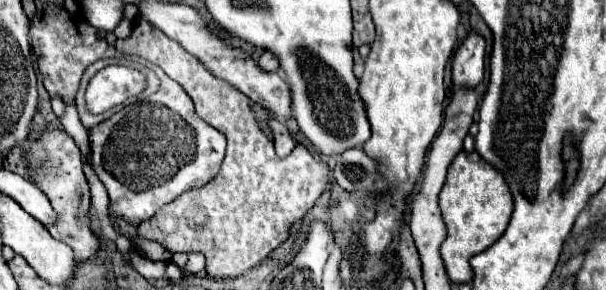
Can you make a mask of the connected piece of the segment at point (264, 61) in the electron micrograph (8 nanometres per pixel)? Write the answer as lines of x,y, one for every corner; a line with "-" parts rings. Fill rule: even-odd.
262,52
260,60
258,60
258,66
266,72
278,72
278,60
270,52

